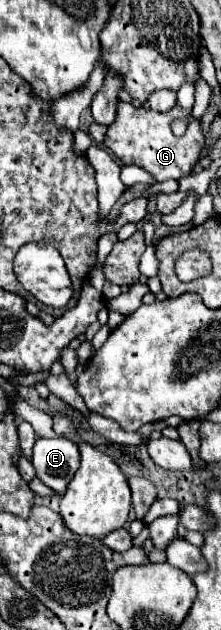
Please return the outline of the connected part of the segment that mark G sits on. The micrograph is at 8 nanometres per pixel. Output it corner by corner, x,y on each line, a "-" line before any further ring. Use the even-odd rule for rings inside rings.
119,102
117,104
117,118
107,130
105,146
123,164
135,164
135,166
147,170
149,174
153,174
153,178
157,182
163,182
167,178
179,180
179,178
191,174
195,162
199,160
199,152
203,148
205,138
203,138
199,120
193,120
193,118
189,118
187,132
177,138
171,130
171,122
175,118
189,118
189,114
183,112
179,106
169,110
169,112
159,114
159,112
153,112
153,110
147,110
147,108
135,108
133,104

